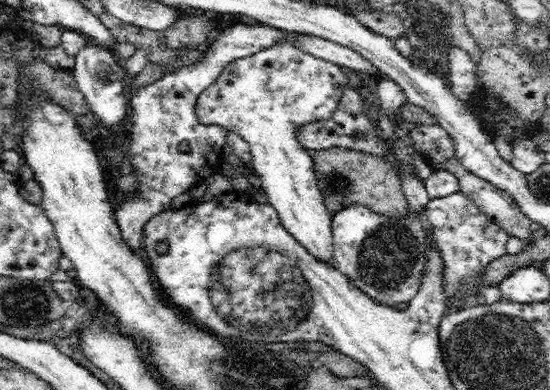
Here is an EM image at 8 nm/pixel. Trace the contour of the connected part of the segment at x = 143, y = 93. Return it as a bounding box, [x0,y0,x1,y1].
[115,23,378,257]

